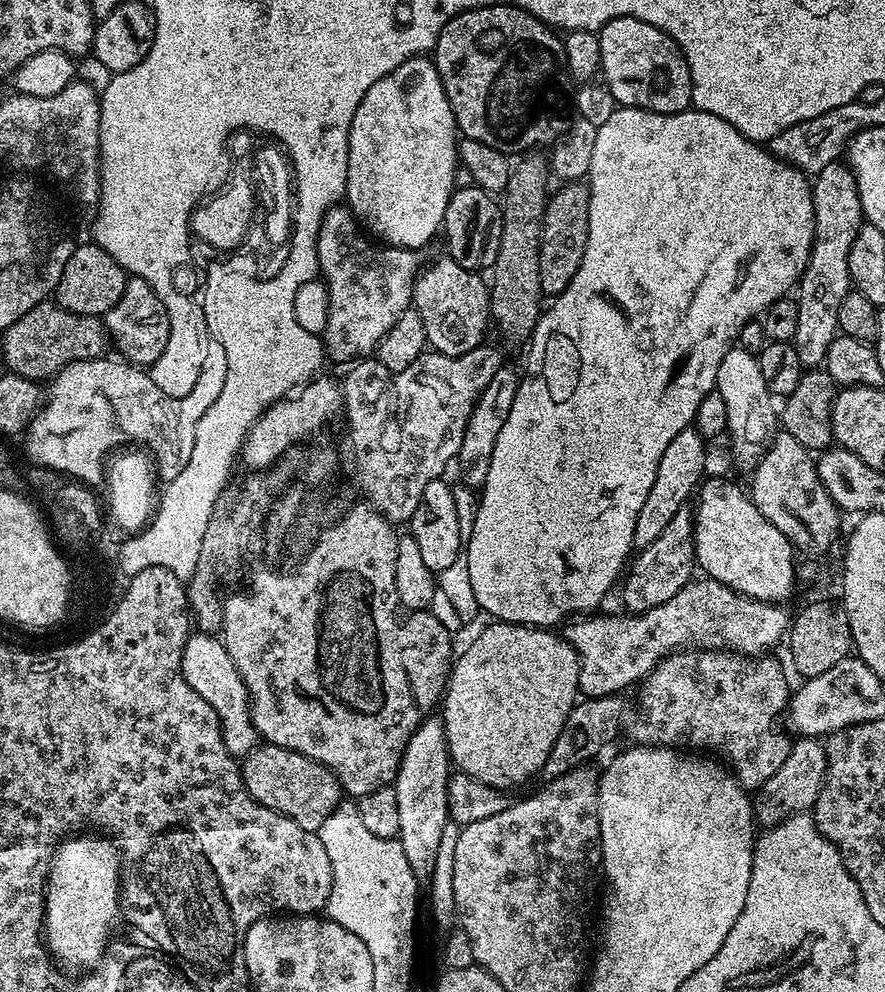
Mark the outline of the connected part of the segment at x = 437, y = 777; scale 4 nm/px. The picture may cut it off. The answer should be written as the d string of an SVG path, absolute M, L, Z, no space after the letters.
M436 714L429 715L410 738L394 781L398 794L398 839L418 882L431 881L438 871L438 861L444 847L444 832L450 826L448 778L453 771L443 719Z

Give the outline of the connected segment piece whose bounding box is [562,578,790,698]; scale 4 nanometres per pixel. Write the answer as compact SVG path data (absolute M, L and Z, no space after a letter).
M693 578L662 606L624 616L588 614L573 619L562 635L580 655L579 691L588 698L615 696L627 684L639 685L668 656L689 646L737 654L767 653L785 639L790 627L790 612L784 607L780 602L767 604L744 596L717 580Z

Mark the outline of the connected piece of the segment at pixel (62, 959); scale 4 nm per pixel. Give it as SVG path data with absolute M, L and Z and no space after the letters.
M76 834L56 849L44 894L43 934L49 953L65 969L91 970L108 951L113 939L112 927L122 912L121 879L121 853L114 850L113 841L103 835Z

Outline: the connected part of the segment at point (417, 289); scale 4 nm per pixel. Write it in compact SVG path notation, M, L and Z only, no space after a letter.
M447 254L441 256L441 260L434 261L429 268L427 265L417 276L416 284L412 287L412 303L421 315L427 347L433 352L441 352L444 356L461 356L485 343L484 331L488 324L490 328L490 288L481 273L458 266L458 262L454 262Z

